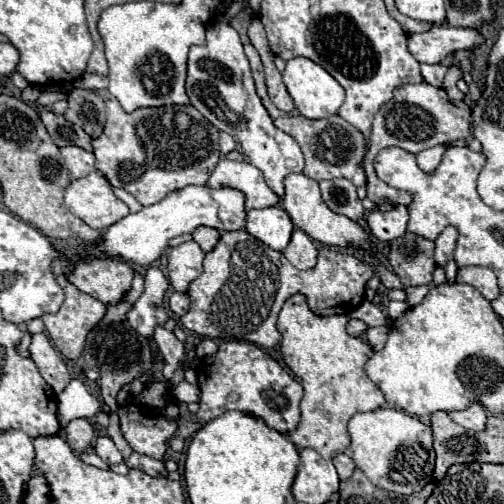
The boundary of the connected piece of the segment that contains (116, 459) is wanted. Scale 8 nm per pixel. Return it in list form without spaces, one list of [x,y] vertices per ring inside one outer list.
[[[104,434],[98,436],[94,448],[96,448],[96,454],[98,454],[106,464],[120,464],[120,462],[122,462],[122,454],[118,452],[118,448],[116,448],[116,444],[112,442],[110,436],[104,436]]]

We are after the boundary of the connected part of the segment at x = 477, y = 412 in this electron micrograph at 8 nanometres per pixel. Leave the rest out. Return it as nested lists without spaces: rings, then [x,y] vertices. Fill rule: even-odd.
[[[472,402],[468,404],[468,408],[464,410],[454,410],[454,412],[448,412],[448,416],[452,416],[452,420],[468,430],[480,430],[484,428],[486,424],[486,410],[480,402]]]

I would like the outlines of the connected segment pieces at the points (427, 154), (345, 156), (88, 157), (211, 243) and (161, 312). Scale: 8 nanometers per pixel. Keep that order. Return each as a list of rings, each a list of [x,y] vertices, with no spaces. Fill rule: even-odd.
[[[445,144],[426,149],[416,155],[418,166],[425,172],[435,170],[440,164],[444,152],[448,149]]]
[[[332,114],[328,118],[320,118],[320,120],[310,120],[304,116],[294,116],[294,118],[276,118],[274,120],[276,128],[288,132],[292,138],[296,138],[296,142],[300,144],[302,152],[304,152],[304,174],[314,178],[314,180],[332,180],[332,178],[348,178],[352,180],[356,186],[366,186],[366,174],[360,168],[360,162],[366,154],[366,138],[364,134],[348,124],[342,116]]]
[[[74,144],[72,146],[64,146],[60,152],[62,152],[64,160],[66,160],[66,168],[68,168],[72,180],[82,178],[82,176],[86,176],[86,174],[96,170],[94,168],[94,154],[92,152],[84,150],[80,146],[74,146]]]
[[[200,226],[200,228],[196,228],[192,232],[192,236],[194,236],[194,240],[200,244],[200,248],[204,252],[210,252],[216,246],[216,242],[218,242],[220,232],[214,230],[214,228],[208,228],[208,226]]]
[[[150,268],[146,272],[146,286],[142,296],[134,302],[134,308],[128,312],[128,322],[144,336],[152,336],[154,326],[158,322],[166,322],[168,312],[162,306],[164,294],[168,290],[168,280],[158,268]]]

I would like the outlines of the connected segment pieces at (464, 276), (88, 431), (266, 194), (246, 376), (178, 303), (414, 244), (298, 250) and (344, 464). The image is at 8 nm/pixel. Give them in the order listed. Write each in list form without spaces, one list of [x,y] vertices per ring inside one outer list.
[[[464,266],[464,268],[458,268],[456,280],[474,286],[488,300],[494,300],[498,296],[498,292],[500,292],[498,284],[496,284],[494,272],[490,268],[484,268],[484,266]]]
[[[78,418],[78,420],[72,420],[72,424],[68,424],[66,428],[66,442],[72,450],[76,452],[84,452],[92,442],[94,442],[94,426],[92,422],[88,422],[86,418]]]
[[[222,158],[214,172],[210,174],[210,180],[208,184],[212,188],[218,188],[218,186],[232,186],[232,188],[238,188],[246,194],[246,210],[250,208],[270,208],[270,206],[276,206],[282,198],[278,194],[274,194],[266,182],[264,182],[264,176],[262,172],[252,166],[250,162],[238,162],[238,160],[228,160],[228,158]]]
[[[228,340],[228,342],[220,342],[218,344],[218,352],[212,356],[204,356],[196,368],[198,374],[198,386],[200,386],[200,410],[198,410],[198,418],[204,422],[210,422],[214,418],[218,418],[220,414],[228,412],[228,410],[238,410],[256,418],[262,418],[270,428],[282,432],[282,434],[290,434],[292,430],[296,430],[298,422],[300,422],[300,400],[302,400],[302,386],[290,376],[288,370],[284,370],[266,350],[262,350],[260,346],[252,344],[252,342],[238,342],[238,340]]]
[[[172,292],[170,296],[170,310],[176,314],[176,316],[184,316],[190,308],[190,298],[186,294],[180,294],[180,292]]]
[[[406,232],[388,244],[388,262],[404,286],[432,284],[434,242]]]
[[[296,228],[294,234],[292,234],[292,240],[288,244],[288,248],[284,250],[284,256],[298,270],[308,270],[308,268],[316,266],[318,248],[316,248],[316,244],[310,240],[310,236],[306,232],[302,232],[302,230]]]
[[[342,452],[342,454],[338,454],[338,456],[334,456],[334,466],[336,466],[336,470],[338,470],[338,474],[342,474],[344,478],[348,478],[352,472],[354,472],[354,462],[352,462],[352,458],[350,458],[350,454],[348,452]]]

